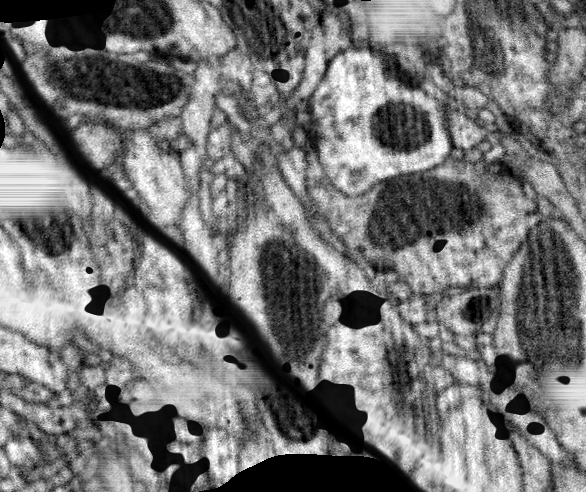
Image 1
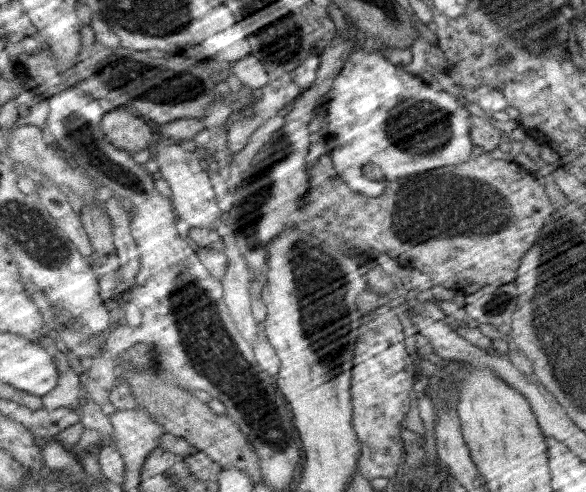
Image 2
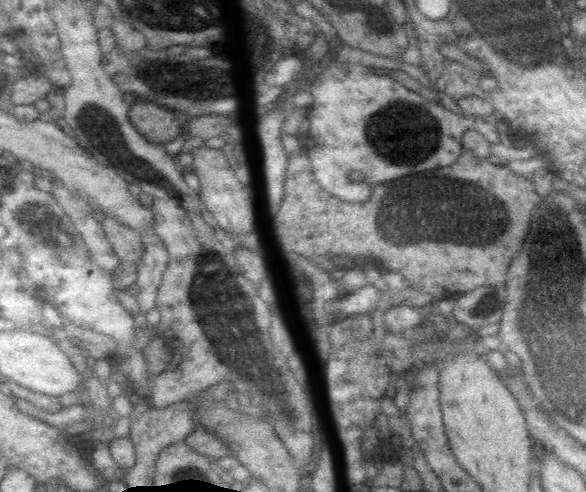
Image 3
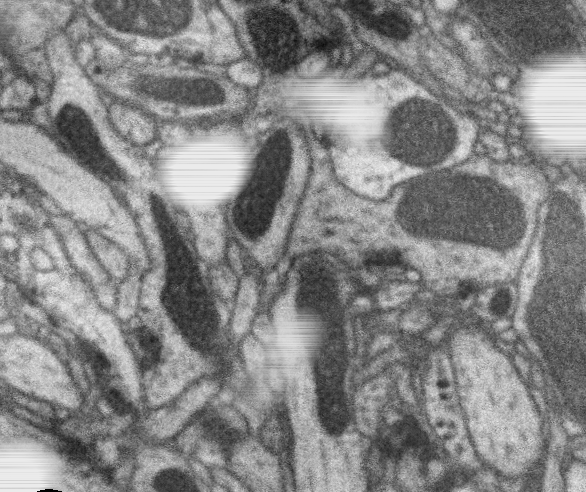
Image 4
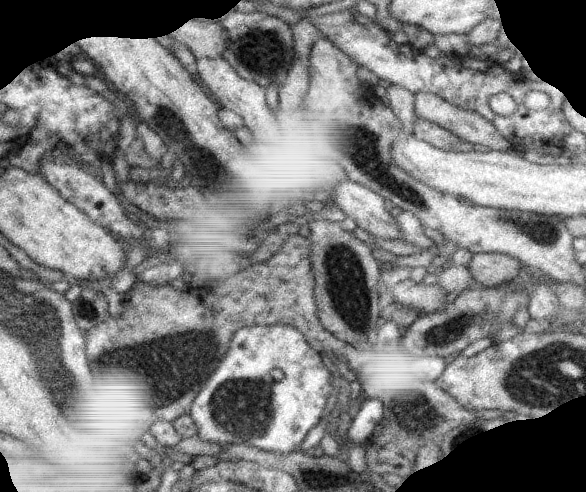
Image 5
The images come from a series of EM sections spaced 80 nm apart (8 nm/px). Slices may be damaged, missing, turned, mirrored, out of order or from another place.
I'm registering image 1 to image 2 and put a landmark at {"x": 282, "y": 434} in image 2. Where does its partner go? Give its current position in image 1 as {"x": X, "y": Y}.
{"x": 307, "y": 424}

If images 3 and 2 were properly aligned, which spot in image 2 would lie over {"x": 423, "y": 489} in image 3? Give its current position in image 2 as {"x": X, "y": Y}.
{"x": 444, "y": 485}

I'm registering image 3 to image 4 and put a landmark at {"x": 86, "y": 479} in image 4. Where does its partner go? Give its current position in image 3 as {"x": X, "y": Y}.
{"x": 99, "y": 476}

